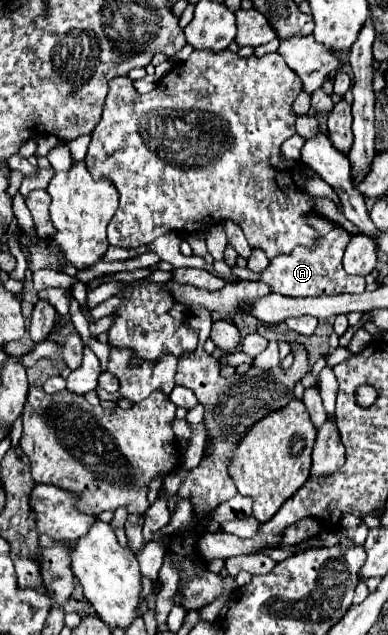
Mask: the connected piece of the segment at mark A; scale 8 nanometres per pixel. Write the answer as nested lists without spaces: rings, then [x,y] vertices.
[[[320,236],[314,248],[296,246],[292,254],[280,254],[272,258],[266,270],[258,272],[260,280],[266,282],[272,292],[282,296],[306,298],[306,296],[322,296],[322,294],[360,294],[366,288],[364,276],[350,276],[342,268],[342,254],[350,236]]]

